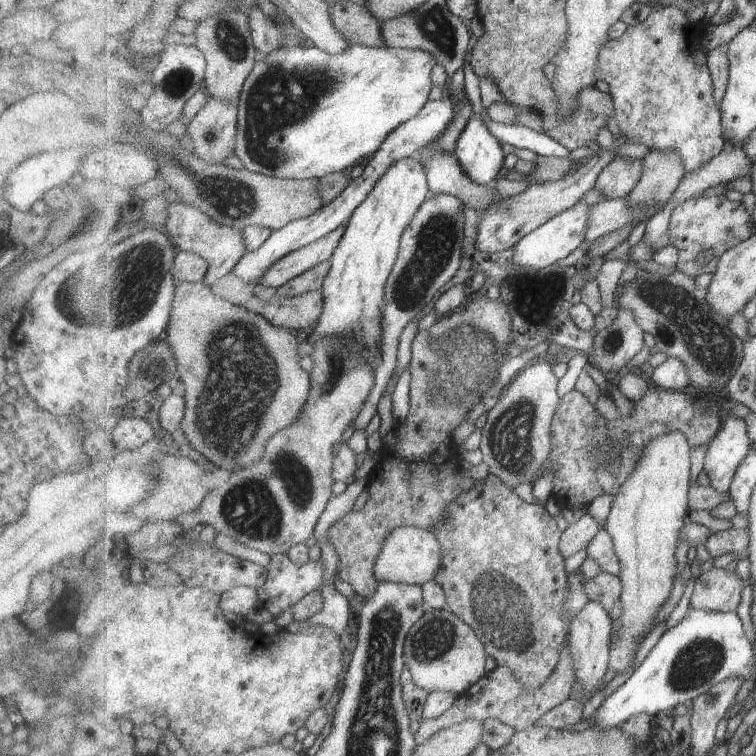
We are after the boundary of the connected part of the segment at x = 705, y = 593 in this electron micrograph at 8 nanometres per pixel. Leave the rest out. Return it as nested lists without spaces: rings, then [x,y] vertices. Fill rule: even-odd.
[[[712,567],[696,578],[690,607],[735,613],[741,604],[743,588],[745,582],[741,576],[732,571]]]

